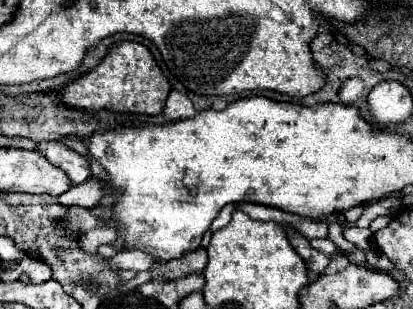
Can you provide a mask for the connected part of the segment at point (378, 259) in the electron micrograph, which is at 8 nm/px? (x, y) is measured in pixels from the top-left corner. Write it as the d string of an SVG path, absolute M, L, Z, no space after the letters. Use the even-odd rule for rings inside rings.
M374 249L367 252L366 261L371 268L382 272L389 272L395 268L393 262L387 256Z

